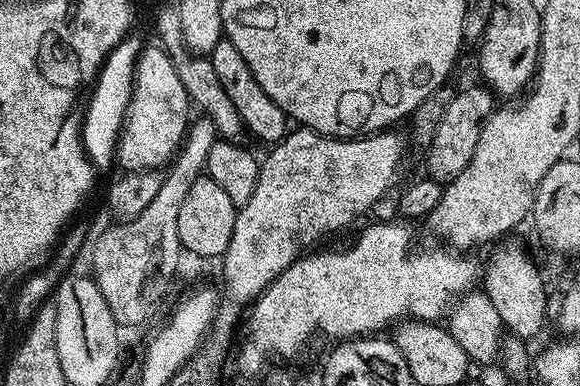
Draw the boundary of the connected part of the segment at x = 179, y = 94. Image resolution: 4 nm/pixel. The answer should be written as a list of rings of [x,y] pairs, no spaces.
[[[155,46],[143,48],[135,62],[131,102],[128,104],[117,149],[117,162],[119,166],[123,165],[124,171],[166,167],[179,153],[187,137],[187,93],[167,51]]]

